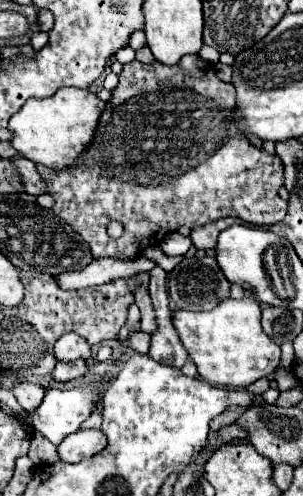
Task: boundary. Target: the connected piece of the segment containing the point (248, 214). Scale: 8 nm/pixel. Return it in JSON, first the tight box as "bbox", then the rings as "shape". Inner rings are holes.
{"bbox":[38,54,286,260],"shape":[[[198,54],[184,56],[174,66],[166,66],[166,64],[160,64],[156,60],[150,62],[150,64],[142,64],[138,60],[132,60],[132,62],[124,64],[124,70],[120,72],[118,78],[120,78],[120,84],[112,90],[112,98],[106,102],[106,108],[104,108],[104,112],[102,112],[102,116],[98,120],[98,126],[96,126],[94,140],[82,152],[82,156],[78,158],[78,164],[76,166],[68,166],[64,170],[52,170],[52,168],[46,168],[46,166],[38,164],[38,172],[40,172],[42,180],[44,180],[46,188],[48,188],[48,194],[54,198],[54,208],[52,208],[54,214],[60,216],[64,222],[68,222],[72,226],[72,230],[76,230],[90,244],[90,252],[92,252],[94,258],[132,260],[148,244],[150,246],[158,246],[164,240],[166,234],[176,232],[182,224],[186,224],[190,228],[198,228],[198,226],[204,226],[204,224],[208,224],[212,220],[218,220],[218,218],[224,218],[224,216],[234,216],[234,218],[240,218],[240,220],[244,220],[248,224],[254,224],[254,226],[268,226],[268,224],[280,222],[286,216],[286,202],[278,196],[278,190],[280,190],[280,186],[284,182],[282,162],[280,162],[280,158],[270,156],[264,150],[254,148],[236,130],[236,124],[232,122],[232,114],[230,114],[230,110],[234,106],[234,96],[236,96],[234,86],[230,82],[222,82],[220,78],[216,78],[216,72],[214,72],[212,64],[204,62]],[[110,220],[118,220],[124,226],[124,234],[118,240],[106,238],[106,226],[108,226]]]}

